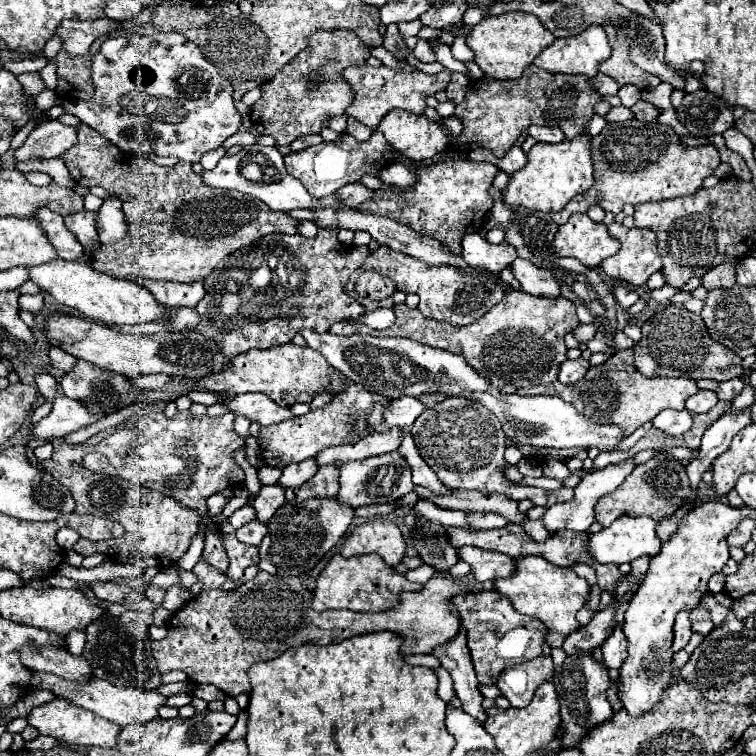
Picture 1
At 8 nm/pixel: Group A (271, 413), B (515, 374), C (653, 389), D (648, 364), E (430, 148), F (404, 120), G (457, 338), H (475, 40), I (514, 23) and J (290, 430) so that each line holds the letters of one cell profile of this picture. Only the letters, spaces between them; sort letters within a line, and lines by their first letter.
A
B G
C
D
E F
H I
J

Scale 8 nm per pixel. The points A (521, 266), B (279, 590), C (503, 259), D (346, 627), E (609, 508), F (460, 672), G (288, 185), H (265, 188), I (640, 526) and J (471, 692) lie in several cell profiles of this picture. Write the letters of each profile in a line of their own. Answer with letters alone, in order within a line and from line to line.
A
B D
C
E
F J
G H
I

